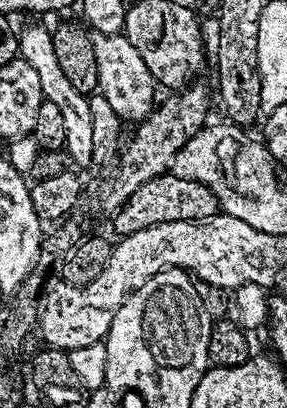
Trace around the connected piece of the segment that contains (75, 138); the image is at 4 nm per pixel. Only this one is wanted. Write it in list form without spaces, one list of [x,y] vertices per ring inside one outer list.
[[[30,25],[25,30],[21,30],[18,38],[18,52],[36,70],[36,75],[40,75],[40,87],[42,88],[43,98],[56,107],[64,114],[64,132],[67,133],[65,151],[69,155],[71,162],[75,166],[90,165],[93,162],[92,155],[92,111],[87,94],[76,91],[72,87],[72,82],[64,76],[63,69],[56,59],[56,50],[52,47],[52,32],[49,28],[45,29],[42,25]]]

